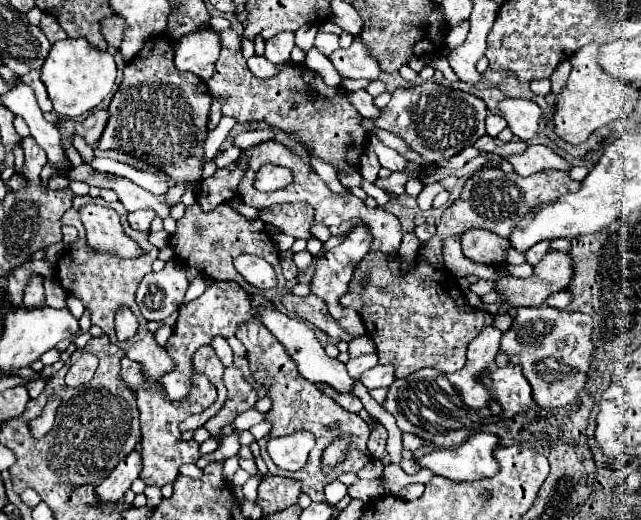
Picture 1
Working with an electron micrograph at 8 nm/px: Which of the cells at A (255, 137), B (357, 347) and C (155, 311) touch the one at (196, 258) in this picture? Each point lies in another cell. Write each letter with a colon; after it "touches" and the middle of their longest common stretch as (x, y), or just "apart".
A: apart
B: apart
C: touches (181, 261)

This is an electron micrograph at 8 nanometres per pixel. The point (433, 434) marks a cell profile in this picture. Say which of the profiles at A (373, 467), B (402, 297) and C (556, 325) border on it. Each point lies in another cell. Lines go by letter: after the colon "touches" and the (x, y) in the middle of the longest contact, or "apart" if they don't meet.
A: apart
B: touches (455, 370)
C: touches (526, 380)

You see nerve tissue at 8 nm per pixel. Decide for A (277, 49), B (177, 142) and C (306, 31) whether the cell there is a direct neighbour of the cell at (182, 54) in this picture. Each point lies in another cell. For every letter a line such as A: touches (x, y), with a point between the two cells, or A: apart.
A: apart
B: touches (181, 70)
C: apart

